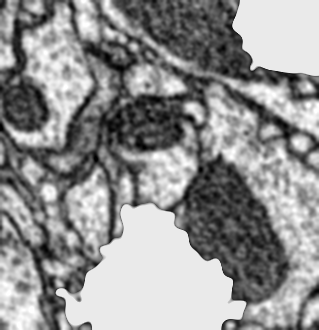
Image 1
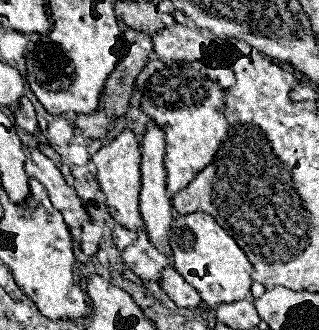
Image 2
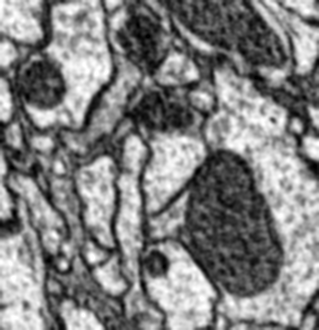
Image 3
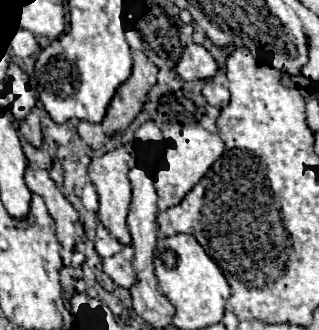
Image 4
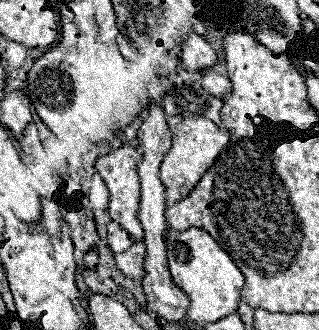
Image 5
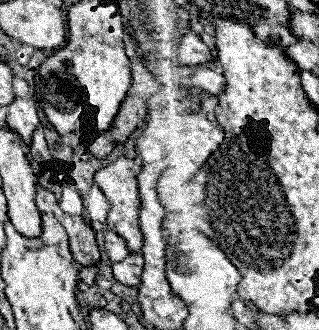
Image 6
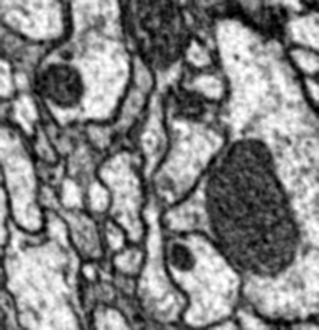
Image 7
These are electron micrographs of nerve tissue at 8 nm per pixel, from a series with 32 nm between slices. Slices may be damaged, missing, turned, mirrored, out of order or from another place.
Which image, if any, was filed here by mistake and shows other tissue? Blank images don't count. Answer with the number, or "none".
none

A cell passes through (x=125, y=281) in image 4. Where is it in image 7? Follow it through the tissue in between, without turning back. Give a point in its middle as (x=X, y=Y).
(x=129, y=263)

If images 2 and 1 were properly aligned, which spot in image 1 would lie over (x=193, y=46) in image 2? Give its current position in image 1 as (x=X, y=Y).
(x=165, y=82)

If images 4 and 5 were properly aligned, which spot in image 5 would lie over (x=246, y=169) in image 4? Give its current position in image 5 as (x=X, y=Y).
(x=253, y=159)

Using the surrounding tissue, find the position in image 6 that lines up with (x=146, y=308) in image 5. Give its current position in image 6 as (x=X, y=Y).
(x=142, y=320)

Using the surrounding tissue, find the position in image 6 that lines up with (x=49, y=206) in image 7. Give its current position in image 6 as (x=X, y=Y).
(x=50, y=213)

